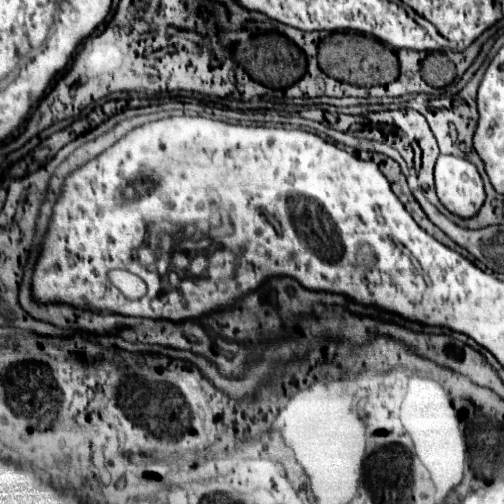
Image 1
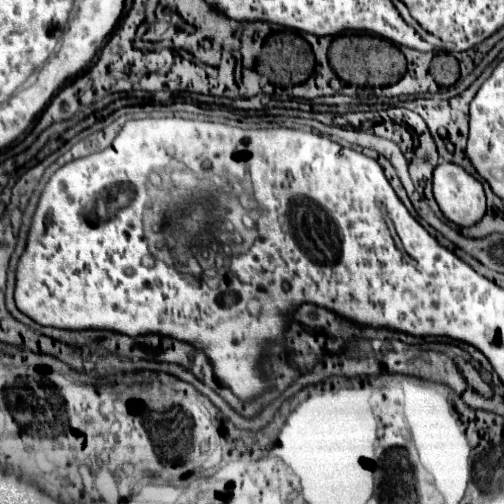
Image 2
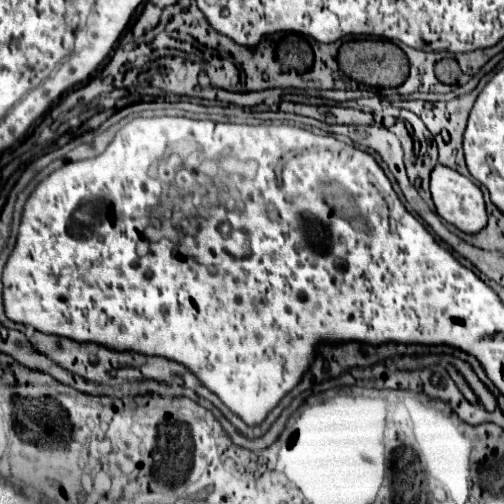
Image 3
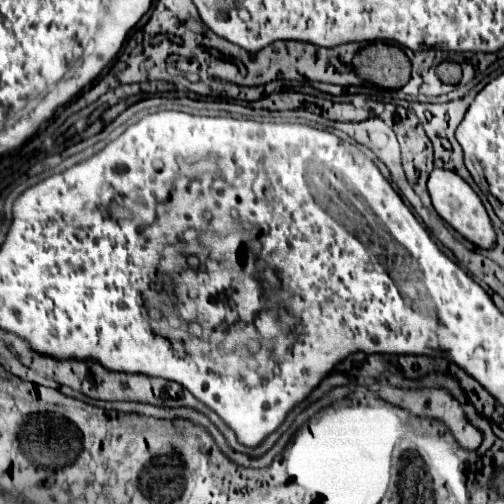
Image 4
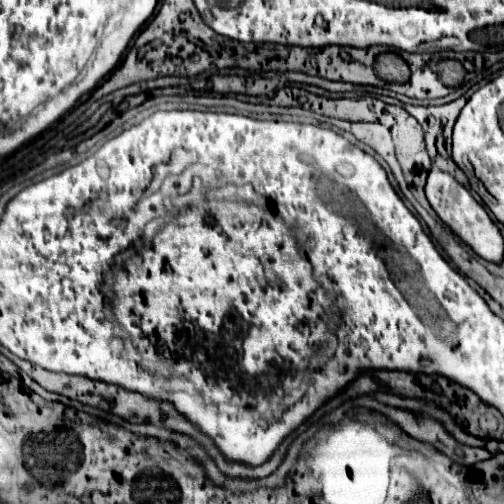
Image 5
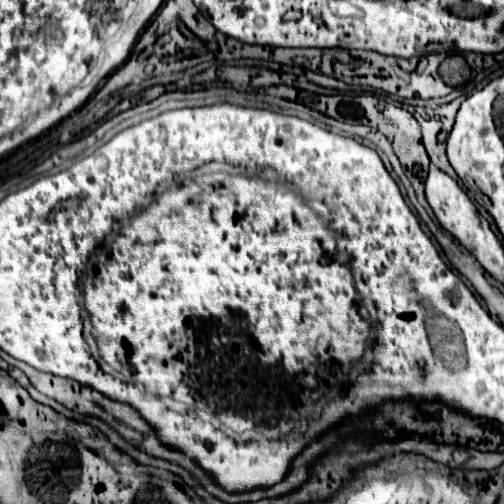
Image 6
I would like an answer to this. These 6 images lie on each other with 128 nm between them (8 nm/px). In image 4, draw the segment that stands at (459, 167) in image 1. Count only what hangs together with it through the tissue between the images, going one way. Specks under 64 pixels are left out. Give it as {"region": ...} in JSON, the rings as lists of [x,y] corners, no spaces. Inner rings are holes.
{"region":[[[434,168],[430,178],[428,178],[428,192],[432,198],[432,206],[434,210],[456,230],[460,232],[466,240],[470,240],[472,244],[480,246],[480,248],[490,248],[494,246],[496,234],[494,228],[490,224],[488,212],[480,200],[480,196],[470,188],[468,182],[464,182],[456,172],[448,172],[442,168]]]}

